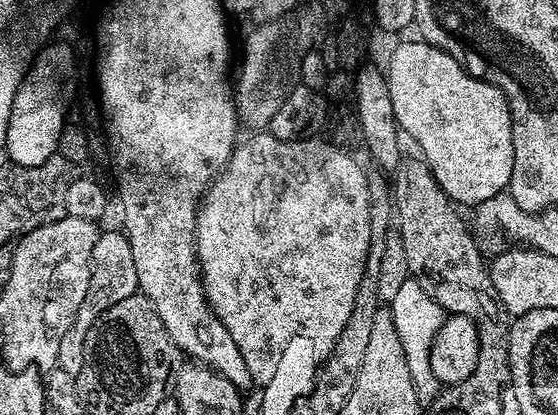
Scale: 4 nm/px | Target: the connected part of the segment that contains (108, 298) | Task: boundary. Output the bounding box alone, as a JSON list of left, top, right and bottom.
[57,230,139,376]

